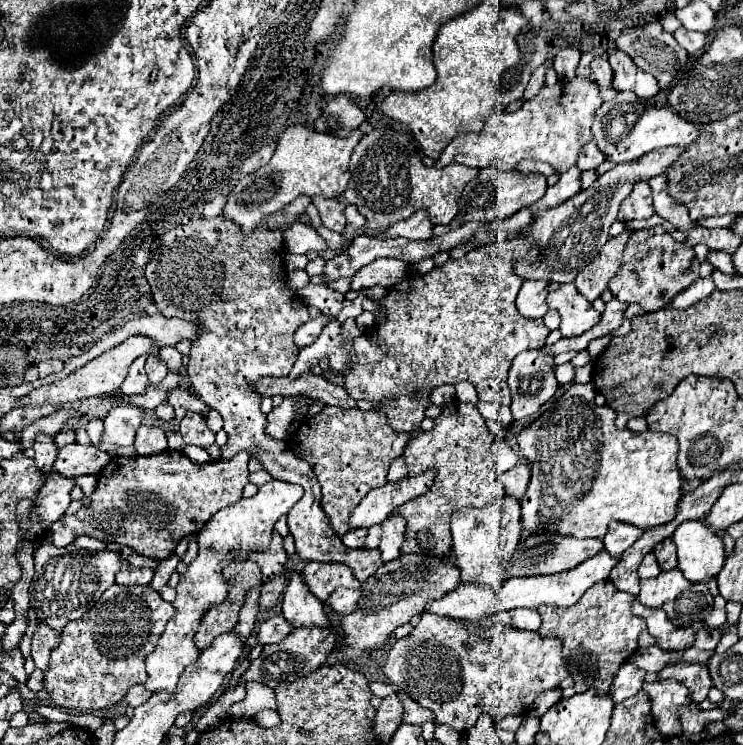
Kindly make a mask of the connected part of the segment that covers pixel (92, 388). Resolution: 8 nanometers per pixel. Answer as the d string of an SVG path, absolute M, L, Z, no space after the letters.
M135 335L129 337L127 341L123 341L121 345L105 351L103 355L99 355L95 361L89 361L87 365L83 365L81 369L77 369L75 373L67 375L61 381L55 381L51 385L45 385L41 389L35 389L29 397L23 397L21 403L23 405L43 405L43 403L73 403L77 399L87 399L87 397L97 397L97 395L105 395L111 391L119 391L119 385L123 383L129 365L133 363L133 359L137 359L139 355L149 355L155 351L155 343L151 343L151 339L143 337L143 335Z

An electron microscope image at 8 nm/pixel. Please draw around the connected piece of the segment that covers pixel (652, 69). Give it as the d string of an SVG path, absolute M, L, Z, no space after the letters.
M651 21L651 23L645 23L643 27L635 27L635 29L625 29L613 41L615 41L617 49L627 53L637 63L637 67L641 67L643 71L649 71L663 89L669 87L673 77L683 69L685 61L689 61L687 51L675 41L675 37L671 33L667 33L663 29L663 25L659 21Z

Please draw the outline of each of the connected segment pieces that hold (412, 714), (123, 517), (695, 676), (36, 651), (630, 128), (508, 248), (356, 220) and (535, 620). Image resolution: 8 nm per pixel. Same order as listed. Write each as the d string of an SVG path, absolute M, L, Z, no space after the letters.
M399 691L399 697L401 697L401 703L403 703L403 723L411 723L411 725L423 725L425 721L433 721L435 715L433 711L421 707L419 703L415 703L407 693Z
M163 451L159 455L149 457L115 457L103 471L99 473L97 487L91 495L91 503L83 505L75 515L63 515L59 521L55 521L49 529L51 541L57 547L71 545L79 535L95 537L105 543L119 543L129 545L137 553L147 555L151 559L163 561L173 555L179 539L199 533L203 523L207 523L213 513L217 513L223 507L229 507L241 499L243 487L249 483L249 459L253 455L249 451L237 453L231 461L219 461L219 463L193 463L187 459L183 451Z
M679 661L675 665L665 667L659 673L659 679L675 679L683 683L691 691L691 697L695 703L701 703L703 699L707 699L707 693L711 689L711 677L703 663Z
M47 623L37 625L33 639L31 639L31 657L41 671L47 671L49 655L59 645L59 635L61 635L61 631L51 629Z
M617 93L611 101L603 103L599 111L595 113L591 131L599 151L605 155L607 161L613 161L613 163L635 161L641 155L659 147L669 147L669 145L687 147L701 133L699 125L685 121L671 107L653 107L637 99L637 95L633 93Z
M525 237L497 241L491 243L491 247L475 247L475 251L467 251L465 257L447 261L427 275L407 275L401 283L389 287L383 299L373 299L383 309L383 319L375 321L369 331L351 341L341 339L341 323L331 319L319 335L319 341L331 341L331 369L343 375L347 393L351 393L353 399L379 403L391 427L403 433L421 427L425 409L429 407L429 395L439 385L469 381L475 385L481 401L509 405L511 391L507 385L507 371L511 359L525 349L543 347L551 333L543 319L525 319L515 307L515 297L525 283L525 279L515 273L515 263L533 247L535 241Z
M351 205L345 209L345 217L347 217L347 229L345 229L343 237L345 237L345 243L349 245L351 239L357 235L357 229L363 227L365 219L363 219L363 215L357 211L357 207L351 207Z
M511 609L493 617L501 627L513 627L523 631L537 631L541 627L541 615L535 609Z

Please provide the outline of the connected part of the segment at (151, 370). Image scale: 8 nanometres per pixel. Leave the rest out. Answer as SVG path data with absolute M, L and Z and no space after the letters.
M149 355L147 357L147 365L145 365L145 369L147 369L147 377L149 377L149 381L151 383L161 383L163 381L163 377L169 373L167 371L167 365L163 363L163 359L159 357L159 355Z

